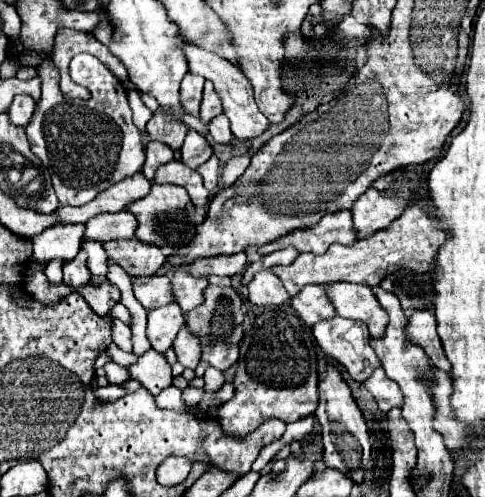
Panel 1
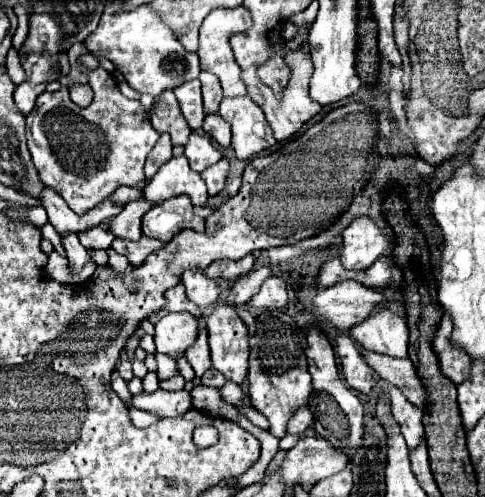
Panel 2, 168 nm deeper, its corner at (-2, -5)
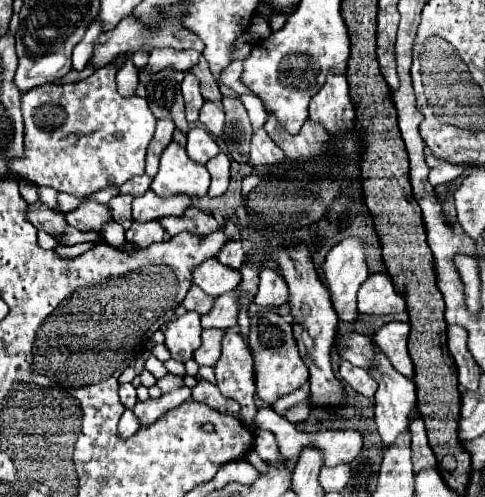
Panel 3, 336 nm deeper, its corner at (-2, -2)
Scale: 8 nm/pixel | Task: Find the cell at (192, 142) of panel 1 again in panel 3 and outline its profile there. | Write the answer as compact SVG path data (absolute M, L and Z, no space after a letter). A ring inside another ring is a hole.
M192 127L188 131L188 145L186 145L188 157L200 165L204 165L208 159L212 159L214 155L220 153L220 147L216 145L214 137L204 131L202 127Z

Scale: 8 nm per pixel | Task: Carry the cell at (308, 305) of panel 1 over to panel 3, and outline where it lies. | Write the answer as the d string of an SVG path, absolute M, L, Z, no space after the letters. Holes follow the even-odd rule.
M370 275L358 289L358 313L386 315L406 309L402 295L394 293L394 285L388 275Z

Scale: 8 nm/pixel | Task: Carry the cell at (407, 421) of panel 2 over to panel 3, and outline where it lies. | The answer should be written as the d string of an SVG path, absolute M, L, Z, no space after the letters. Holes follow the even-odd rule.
M420 415L412 417L410 421L410 435L412 435L412 463L414 463L414 471L418 473L420 469L424 469L426 465L430 467L436 467L436 457L428 445L428 439L426 439L426 427L424 427L424 421Z

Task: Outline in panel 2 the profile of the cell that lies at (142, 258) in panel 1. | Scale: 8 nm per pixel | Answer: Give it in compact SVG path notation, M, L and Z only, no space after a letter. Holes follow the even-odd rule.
M142 236L140 240L136 242L128 242L128 240L114 240L112 248L118 252L118 254L124 254L132 266L140 266L154 250L162 248L164 244L154 240L154 238L148 238L148 236Z

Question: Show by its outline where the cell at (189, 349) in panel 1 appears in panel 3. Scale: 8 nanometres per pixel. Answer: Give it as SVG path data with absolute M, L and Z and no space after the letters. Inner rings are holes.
M204 329L202 331L202 345L194 351L194 361L198 365L212 367L218 361L222 333L224 333L222 329Z

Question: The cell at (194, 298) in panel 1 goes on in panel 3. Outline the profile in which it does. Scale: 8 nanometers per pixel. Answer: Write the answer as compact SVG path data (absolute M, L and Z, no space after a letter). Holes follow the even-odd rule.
M208 259L192 269L192 281L210 297L218 297L240 285L240 273L226 269L216 259Z

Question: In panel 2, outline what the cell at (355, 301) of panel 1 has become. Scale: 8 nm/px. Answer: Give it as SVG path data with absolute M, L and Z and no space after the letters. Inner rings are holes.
M378 308L370 318L356 324L352 338L366 350L380 352L392 358L408 356L408 326L406 320L386 308Z

